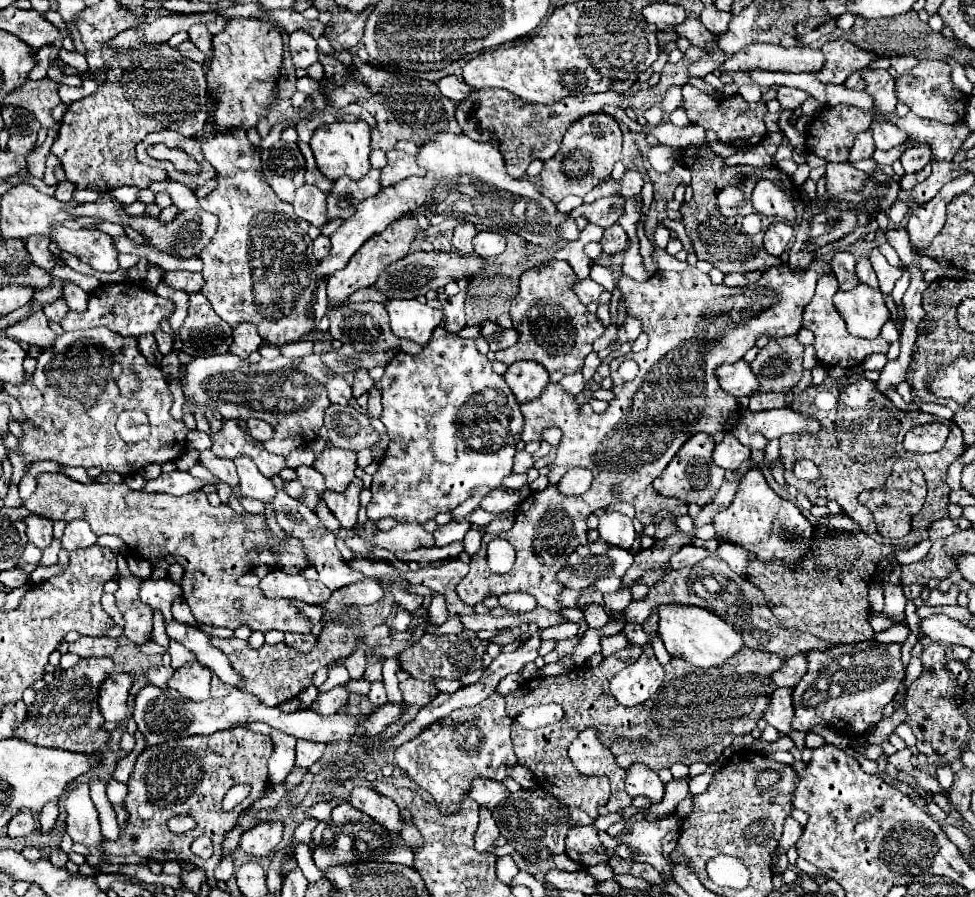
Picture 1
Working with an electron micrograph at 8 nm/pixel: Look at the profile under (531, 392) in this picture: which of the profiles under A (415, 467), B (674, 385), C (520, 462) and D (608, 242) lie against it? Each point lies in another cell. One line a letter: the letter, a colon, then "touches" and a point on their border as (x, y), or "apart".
A: touches (510, 389)
B: touches (538, 396)
C: apart
D: apart

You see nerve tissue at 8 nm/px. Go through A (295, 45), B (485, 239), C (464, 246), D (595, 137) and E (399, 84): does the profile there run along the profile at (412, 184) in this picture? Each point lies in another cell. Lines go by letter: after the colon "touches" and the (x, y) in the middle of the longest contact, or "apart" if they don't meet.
A: apart
B: touches (488, 229)
C: touches (473, 223)
D: touches (546, 196)
E: touches (438, 133)

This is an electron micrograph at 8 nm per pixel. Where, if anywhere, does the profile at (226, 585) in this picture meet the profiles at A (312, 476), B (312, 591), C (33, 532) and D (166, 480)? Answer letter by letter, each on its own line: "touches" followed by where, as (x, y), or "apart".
A: apart
B: touches (272, 598)
C: touches (42, 516)
D: touches (171, 493)

